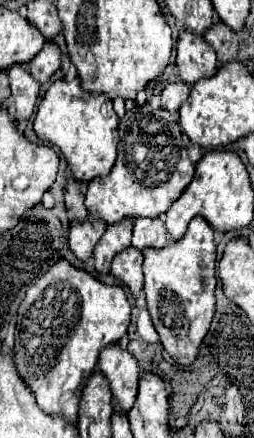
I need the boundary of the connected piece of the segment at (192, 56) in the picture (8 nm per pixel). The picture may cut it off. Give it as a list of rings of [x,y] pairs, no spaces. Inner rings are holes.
[[[190,28],[182,30],[176,42],[176,64],[180,70],[180,80],[194,84],[196,80],[214,74],[218,66],[216,52],[204,36],[198,36]]]

